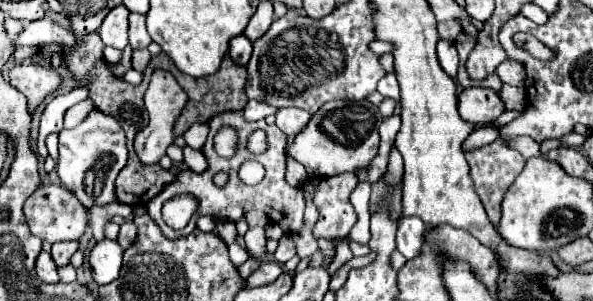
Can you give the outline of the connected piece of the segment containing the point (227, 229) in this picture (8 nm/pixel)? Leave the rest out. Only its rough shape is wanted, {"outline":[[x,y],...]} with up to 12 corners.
{"outline":[[217,222],[217,234],[225,244],[235,242],[235,222]]}

